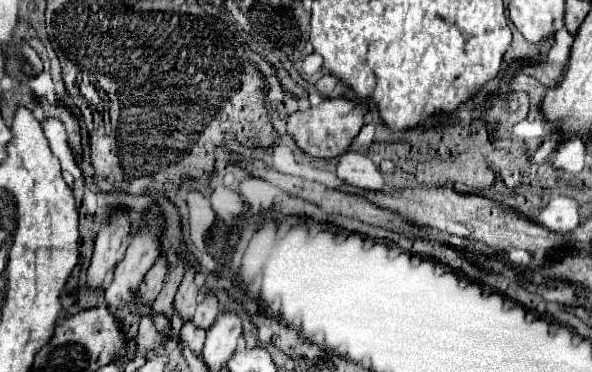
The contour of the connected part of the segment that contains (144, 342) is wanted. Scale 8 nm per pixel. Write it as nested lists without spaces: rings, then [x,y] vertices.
[[[142,316],[142,322],[140,322],[140,330],[138,330],[138,350],[154,350],[156,346],[162,344],[162,336],[156,332],[152,320],[148,316]]]

